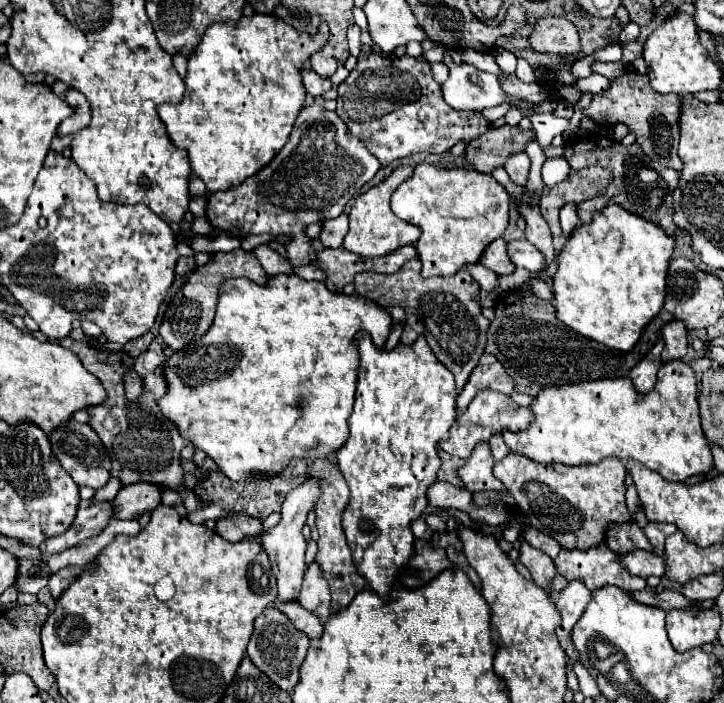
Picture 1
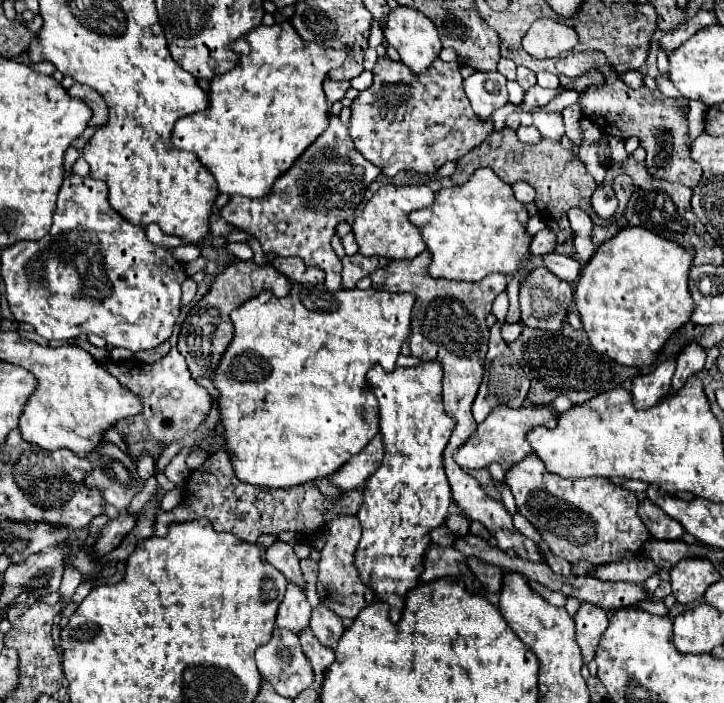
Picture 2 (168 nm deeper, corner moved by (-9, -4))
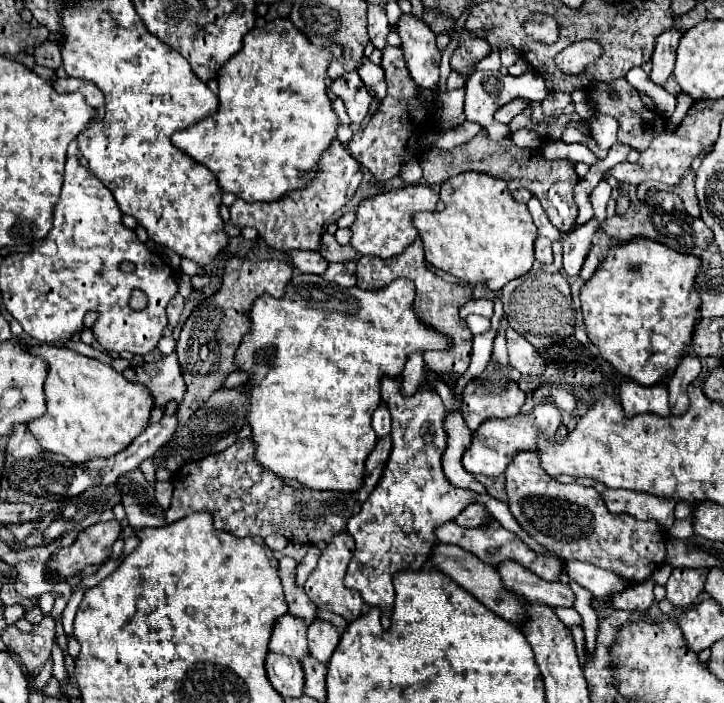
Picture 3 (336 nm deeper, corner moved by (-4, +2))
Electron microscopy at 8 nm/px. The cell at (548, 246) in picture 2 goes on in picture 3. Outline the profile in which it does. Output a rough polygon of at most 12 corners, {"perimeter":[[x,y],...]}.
{"perimeter":[[545,236],[535,240],[535,258],[553,262],[551,244]]}

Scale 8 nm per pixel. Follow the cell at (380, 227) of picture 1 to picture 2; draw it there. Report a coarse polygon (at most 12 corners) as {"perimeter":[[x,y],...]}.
{"perimeter":[[382,186],[354,220],[360,254],[414,258],[428,186]]}

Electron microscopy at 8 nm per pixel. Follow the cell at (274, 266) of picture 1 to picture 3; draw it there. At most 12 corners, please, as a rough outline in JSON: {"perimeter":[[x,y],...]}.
{"perimeter":[[287,252],[299,272],[323,274],[327,268],[319,252]]}

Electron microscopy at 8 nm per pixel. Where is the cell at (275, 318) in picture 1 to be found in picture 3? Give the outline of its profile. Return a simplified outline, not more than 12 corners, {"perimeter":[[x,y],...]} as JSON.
{"perimeter":[[295,274],[235,366],[255,458],[357,490],[379,380],[443,350],[415,286]]}

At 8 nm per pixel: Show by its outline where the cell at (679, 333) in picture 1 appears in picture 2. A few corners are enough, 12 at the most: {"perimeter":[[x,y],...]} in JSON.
{"perimeter":[[688,344],[676,358],[672,390],[704,370],[706,350]]}

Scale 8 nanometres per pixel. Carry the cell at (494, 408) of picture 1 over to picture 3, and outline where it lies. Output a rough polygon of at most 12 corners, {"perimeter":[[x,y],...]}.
{"perimeter":[[555,404],[483,422],[463,454],[471,474],[501,476],[537,432],[561,426]]}

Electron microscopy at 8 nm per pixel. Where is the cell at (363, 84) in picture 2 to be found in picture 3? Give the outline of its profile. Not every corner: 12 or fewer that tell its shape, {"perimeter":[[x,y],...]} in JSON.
{"perimeter":[[373,62],[357,68],[363,84],[383,102],[387,94],[383,68]]}

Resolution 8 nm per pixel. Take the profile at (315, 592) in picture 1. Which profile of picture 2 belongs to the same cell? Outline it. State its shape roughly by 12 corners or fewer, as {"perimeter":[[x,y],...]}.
{"perimeter":[[328,608],[312,610],[310,630],[322,646],[336,648],[342,618]]}

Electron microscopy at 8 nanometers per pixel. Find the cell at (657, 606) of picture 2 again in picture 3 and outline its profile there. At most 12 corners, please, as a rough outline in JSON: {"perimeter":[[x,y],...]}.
{"perimeter":[[513,560],[495,568],[529,602],[573,606],[567,584],[547,582]]}

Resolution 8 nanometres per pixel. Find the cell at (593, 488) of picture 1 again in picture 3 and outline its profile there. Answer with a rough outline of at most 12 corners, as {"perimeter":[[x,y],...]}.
{"perimeter":[[521,452],[507,504],[541,546],[627,582],[665,560],[657,522],[615,516]]}

